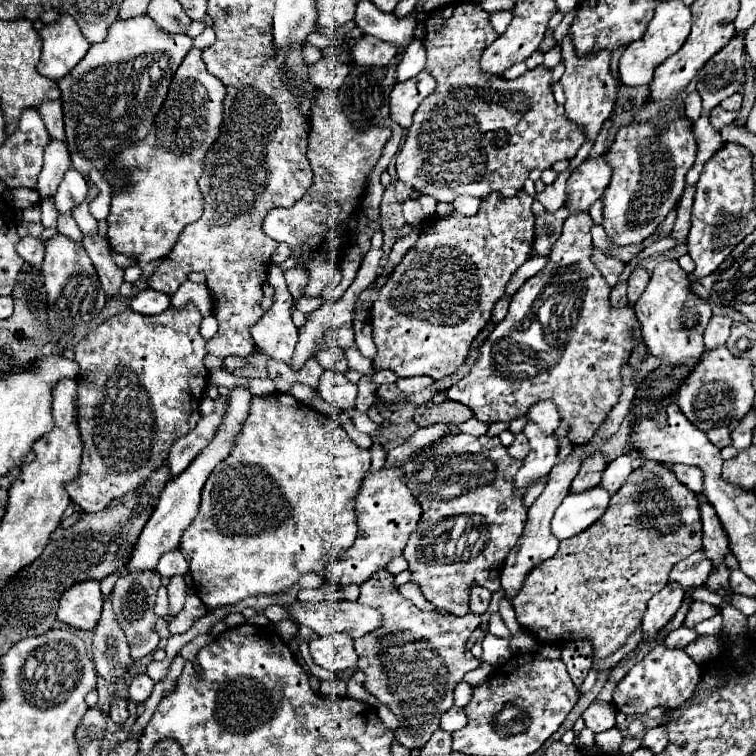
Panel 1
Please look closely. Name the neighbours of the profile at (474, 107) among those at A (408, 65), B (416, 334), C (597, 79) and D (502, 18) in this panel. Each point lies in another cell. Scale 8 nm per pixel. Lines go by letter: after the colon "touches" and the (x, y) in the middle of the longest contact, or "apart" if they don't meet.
A: touches (425, 54)
B: touches (502, 195)
C: touches (573, 121)
D: touches (491, 25)

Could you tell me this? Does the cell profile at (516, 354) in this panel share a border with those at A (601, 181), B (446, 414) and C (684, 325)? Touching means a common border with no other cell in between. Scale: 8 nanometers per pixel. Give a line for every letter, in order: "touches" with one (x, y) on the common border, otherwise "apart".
A: touches (579, 211)
B: touches (463, 404)
C: touches (637, 320)

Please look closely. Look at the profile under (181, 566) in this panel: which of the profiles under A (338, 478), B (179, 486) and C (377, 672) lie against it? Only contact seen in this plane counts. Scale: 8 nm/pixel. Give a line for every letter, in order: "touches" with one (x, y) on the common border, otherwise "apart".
A: touches (186, 558)
B: touches (163, 554)
C: apart

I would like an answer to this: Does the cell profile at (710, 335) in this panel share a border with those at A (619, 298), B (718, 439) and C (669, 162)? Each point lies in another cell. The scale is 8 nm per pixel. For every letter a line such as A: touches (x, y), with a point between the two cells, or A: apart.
A: apart
B: apart
C: apart

